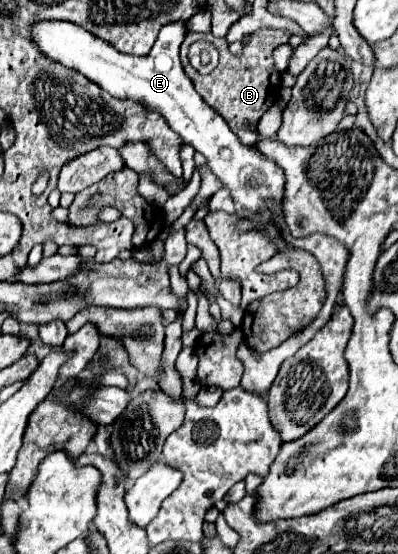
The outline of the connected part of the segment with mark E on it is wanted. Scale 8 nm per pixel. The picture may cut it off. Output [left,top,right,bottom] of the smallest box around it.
[32,20,282,214]

